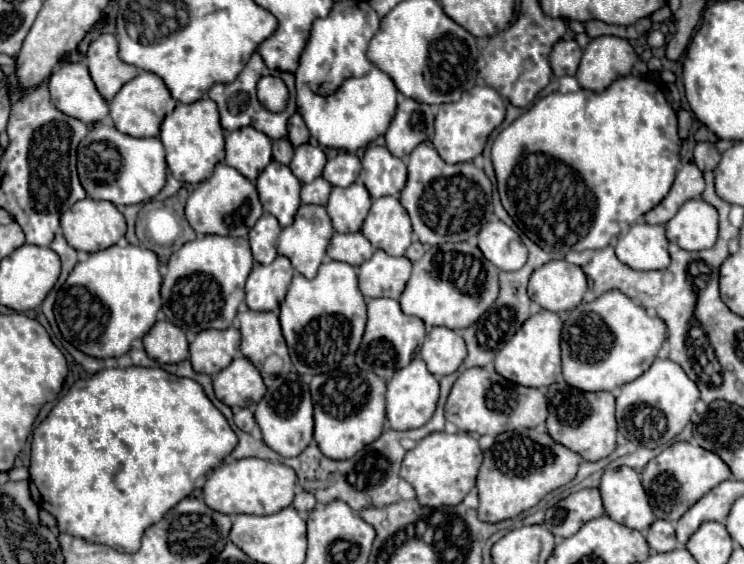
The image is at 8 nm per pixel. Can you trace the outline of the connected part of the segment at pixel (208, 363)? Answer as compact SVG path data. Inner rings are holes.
M204 330L190 344L190 362L196 372L214 376L224 370L236 356L240 346L240 330Z

